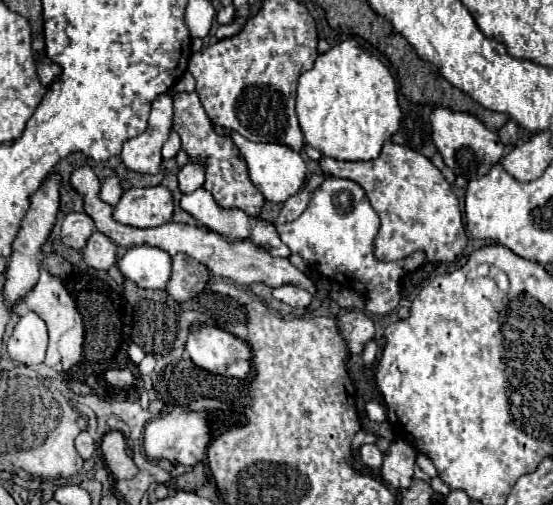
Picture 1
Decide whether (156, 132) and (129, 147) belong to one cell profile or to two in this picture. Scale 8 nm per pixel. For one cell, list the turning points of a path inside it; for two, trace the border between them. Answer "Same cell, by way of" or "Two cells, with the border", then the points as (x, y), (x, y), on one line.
Same cell, by way of (144, 151)

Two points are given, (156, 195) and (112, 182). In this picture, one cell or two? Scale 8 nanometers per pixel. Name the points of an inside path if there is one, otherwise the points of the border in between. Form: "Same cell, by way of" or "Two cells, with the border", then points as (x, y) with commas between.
Two cells, with the border (113, 207), (117, 205), (117, 202), (119, 202), (119, 200), (121, 199), (121, 196), (123, 195), (123, 192), (126, 188)

